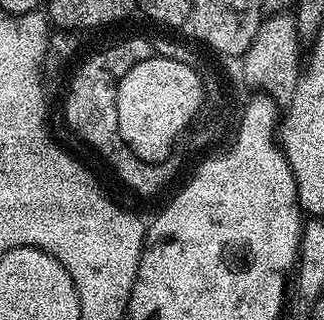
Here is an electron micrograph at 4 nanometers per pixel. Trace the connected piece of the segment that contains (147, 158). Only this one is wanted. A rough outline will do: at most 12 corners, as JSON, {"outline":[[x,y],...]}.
{"outline":[[154,55],[118,84],[126,145],[157,164],[186,124],[194,72]]}

